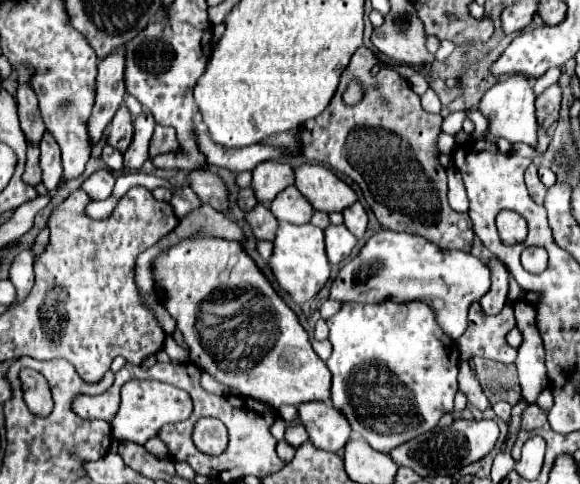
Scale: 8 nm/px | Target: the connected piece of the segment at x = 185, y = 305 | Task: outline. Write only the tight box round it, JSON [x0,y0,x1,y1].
[152,235,330,409]

